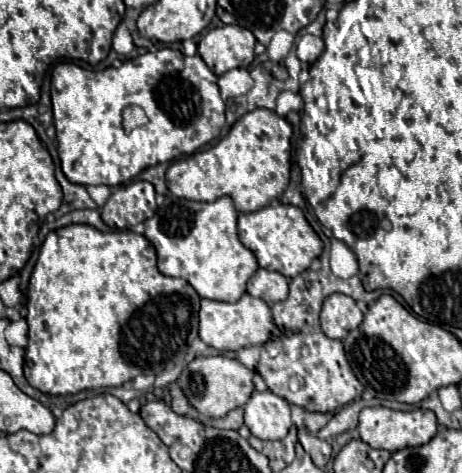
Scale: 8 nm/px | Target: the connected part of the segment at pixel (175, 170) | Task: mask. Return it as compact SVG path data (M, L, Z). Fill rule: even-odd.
M255 109L245 113L241 119L235 121L227 137L223 137L217 145L205 151L197 151L185 159L179 159L169 165L167 169L167 187L175 197L191 199L191 201L215 201L223 195L231 197L237 211L251 213L273 199L281 197L285 191L285 183L289 183L289 167L291 167L291 127L281 117L269 109Z

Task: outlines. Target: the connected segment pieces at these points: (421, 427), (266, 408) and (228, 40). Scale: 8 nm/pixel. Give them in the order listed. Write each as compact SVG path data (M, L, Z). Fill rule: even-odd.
M367 407L359 415L359 433L365 443L369 443L373 449L385 449L385 451L399 451L403 447L417 447L427 443L437 433L437 419L433 411L393 411L387 407Z
M253 391L243 409L245 425L259 439L283 439L291 427L289 403L271 391Z
M223 25L209 29L205 37L199 39L197 51L215 75L223 75L235 67L249 67L255 59L255 43L257 39L249 29Z

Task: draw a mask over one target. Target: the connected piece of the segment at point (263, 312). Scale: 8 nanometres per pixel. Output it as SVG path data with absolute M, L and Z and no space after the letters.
M243 295L235 303L223 303L223 301L213 301L213 299L201 299L201 309L199 309L199 337L219 349L219 351L237 351L241 347L253 347L253 345L263 345L271 339L271 329L273 329L273 317L271 309L263 299L255 299L251 295Z

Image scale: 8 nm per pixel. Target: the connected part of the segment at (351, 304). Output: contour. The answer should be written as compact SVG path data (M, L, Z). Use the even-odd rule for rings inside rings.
M343 293L329 295L321 309L321 329L331 339L345 339L349 331L359 327L363 313L355 301Z

